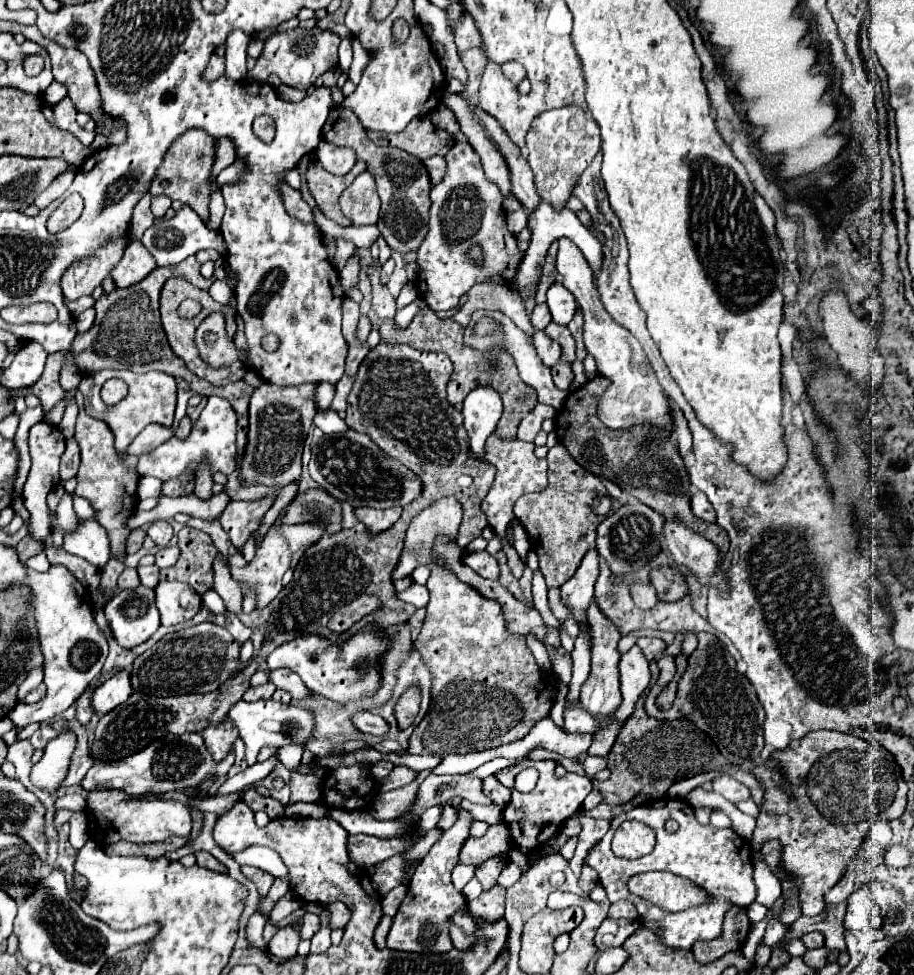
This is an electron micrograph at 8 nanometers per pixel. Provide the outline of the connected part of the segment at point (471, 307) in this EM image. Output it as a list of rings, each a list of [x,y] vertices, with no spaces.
[[[494,282],[474,284],[472,290],[468,292],[468,300],[458,308],[458,312],[452,316],[452,320],[456,320],[460,326],[466,328],[468,322],[470,322],[472,312],[480,310],[480,308],[484,308],[484,310],[502,310],[532,340],[534,326],[528,318],[528,312],[524,308],[520,292],[516,290],[514,284],[510,284],[510,286],[500,286],[500,284],[494,284]]]

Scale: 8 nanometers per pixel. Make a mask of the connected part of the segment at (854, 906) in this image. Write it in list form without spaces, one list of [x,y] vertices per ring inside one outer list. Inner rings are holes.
[[[860,888],[850,894],[848,898],[848,912],[844,916],[844,926],[848,930],[862,930],[866,924],[870,924],[870,910],[874,902],[868,894],[868,888]]]

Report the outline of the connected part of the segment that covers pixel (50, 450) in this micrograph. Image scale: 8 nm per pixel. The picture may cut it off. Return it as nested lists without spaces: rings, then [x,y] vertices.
[[[38,422],[30,428],[30,456],[32,456],[32,470],[28,474],[28,480],[24,484],[24,506],[30,512],[30,534],[36,540],[42,540],[46,544],[50,544],[50,528],[54,524],[54,518],[46,506],[46,494],[60,484],[58,478],[58,464],[60,464],[61,456],[64,454],[66,448],[66,441],[62,432],[58,430],[58,426],[50,426],[46,422]]]

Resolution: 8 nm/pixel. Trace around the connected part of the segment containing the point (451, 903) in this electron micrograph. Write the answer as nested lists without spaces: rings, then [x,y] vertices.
[[[460,810],[460,816],[456,824],[444,832],[444,836],[430,848],[430,852],[424,856],[420,866],[416,868],[410,884],[408,894],[404,902],[400,904],[398,914],[392,920],[392,928],[388,932],[388,948],[390,950],[404,950],[404,952],[446,952],[452,950],[452,940],[448,936],[448,924],[452,914],[466,906],[466,898],[452,886],[450,872],[458,864],[460,850],[464,842],[470,838],[470,826],[474,818],[468,810]]]

